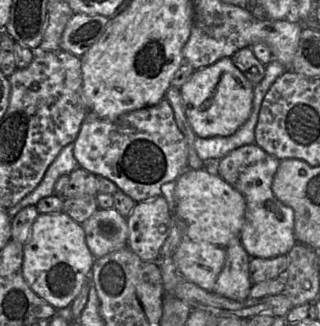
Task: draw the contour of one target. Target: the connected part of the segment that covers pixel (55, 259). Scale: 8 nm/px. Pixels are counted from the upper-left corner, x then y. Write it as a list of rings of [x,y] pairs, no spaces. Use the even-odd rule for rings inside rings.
[[[63,211],[58,213],[38,214],[34,221],[30,236],[23,244],[22,275],[28,286],[54,308],[69,307],[79,294],[83,285],[91,275],[95,258],[91,254],[82,226]]]

